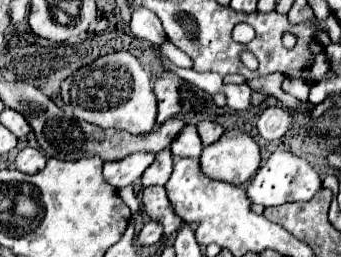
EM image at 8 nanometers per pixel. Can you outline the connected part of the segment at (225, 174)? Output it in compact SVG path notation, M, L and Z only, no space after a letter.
M225 131L219 141L201 153L201 169L215 181L247 183L259 169L259 145L243 131Z

